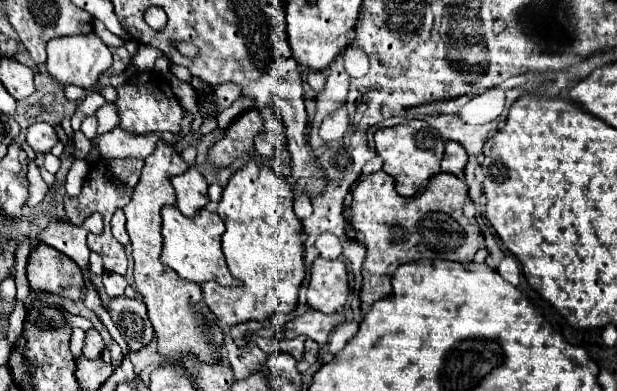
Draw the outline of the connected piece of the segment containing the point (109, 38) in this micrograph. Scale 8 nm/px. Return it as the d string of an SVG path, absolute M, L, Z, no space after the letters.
M93 20L93 31L107 46L119 47L126 43L121 38L108 31L104 24L99 20Z

